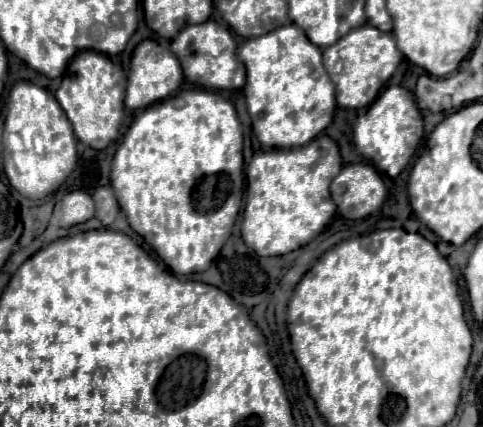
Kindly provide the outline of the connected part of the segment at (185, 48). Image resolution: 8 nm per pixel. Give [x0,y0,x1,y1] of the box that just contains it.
[172,20,246,90]

